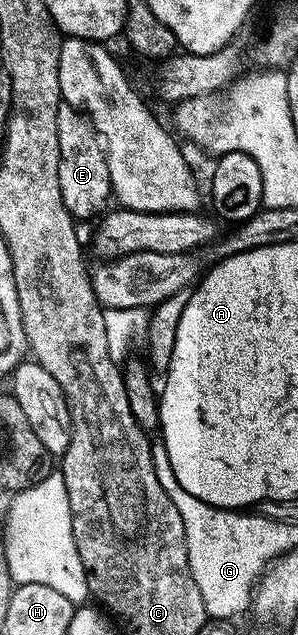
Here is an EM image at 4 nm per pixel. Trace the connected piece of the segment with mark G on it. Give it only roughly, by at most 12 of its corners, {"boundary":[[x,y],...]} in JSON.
{"boundary":[[152,465],[184,520],[203,612],[235,618],[265,572],[260,516],[218,509]]}

